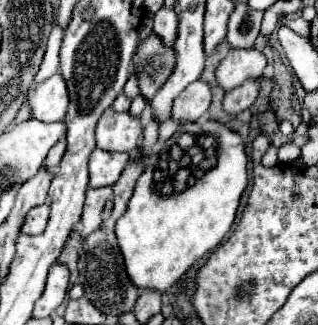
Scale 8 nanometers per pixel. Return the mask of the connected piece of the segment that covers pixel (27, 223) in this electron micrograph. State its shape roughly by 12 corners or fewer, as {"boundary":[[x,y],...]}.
{"boundary":[[34,206],[24,216],[22,234],[42,234],[50,208]]}

